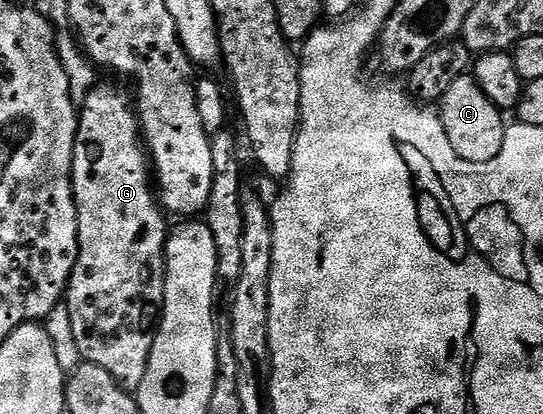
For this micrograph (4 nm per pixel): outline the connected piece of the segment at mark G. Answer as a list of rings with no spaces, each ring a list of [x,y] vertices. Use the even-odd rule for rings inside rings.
[[[100,82],[78,108],[80,125],[72,163],[72,189],[78,214],[78,258],[68,283],[66,303],[81,361],[102,366],[102,370],[123,388],[139,390],[142,378],[146,378],[146,366],[154,346],[156,333],[153,328],[164,311],[164,245],[168,242],[170,224],[164,221],[166,216],[154,191],[150,157],[134,111],[133,97],[129,93],[128,96]]]

